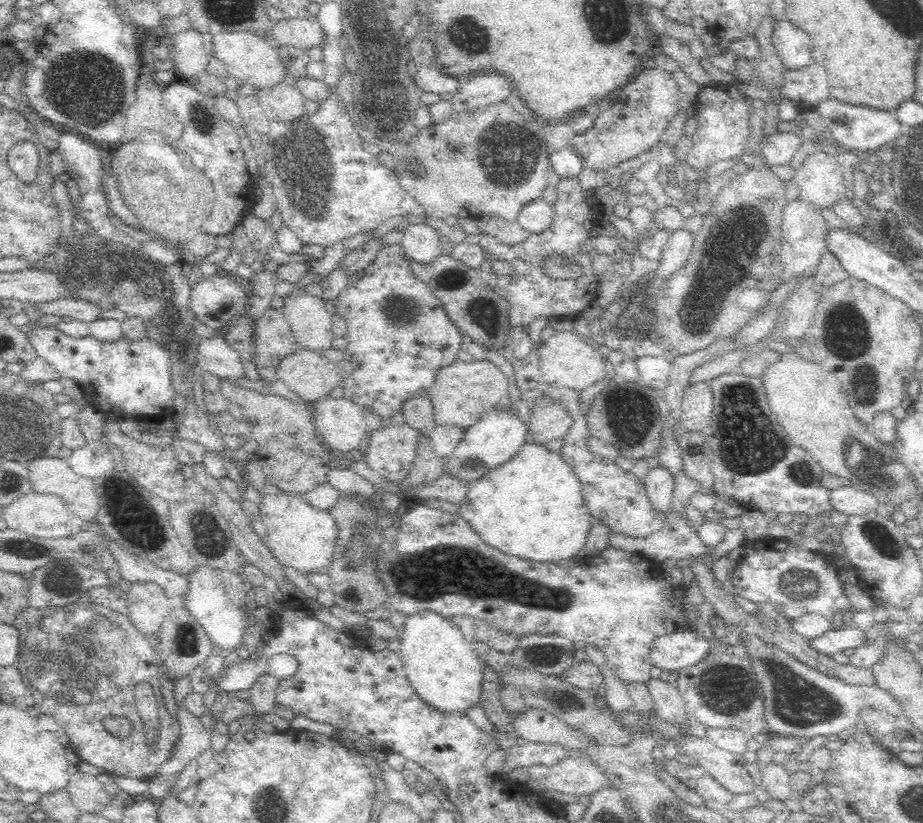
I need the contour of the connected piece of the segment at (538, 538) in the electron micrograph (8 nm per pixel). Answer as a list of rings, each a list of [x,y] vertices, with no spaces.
[[[527,440],[518,454],[476,481],[459,504],[458,515],[492,548],[526,560],[553,563],[579,555],[592,522],[572,466],[543,444]]]

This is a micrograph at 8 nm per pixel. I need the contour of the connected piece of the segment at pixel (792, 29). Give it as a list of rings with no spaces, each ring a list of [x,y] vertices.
[[[778,20],[773,24],[772,34],[770,36],[772,50],[774,54],[781,59],[781,64],[788,68],[800,68],[811,62],[808,54],[810,54],[810,38],[806,32],[800,32],[800,27],[788,22],[788,20]]]

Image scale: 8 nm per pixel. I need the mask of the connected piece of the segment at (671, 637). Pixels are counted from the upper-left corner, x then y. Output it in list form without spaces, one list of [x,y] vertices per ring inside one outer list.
[[[680,630],[652,640],[649,660],[663,670],[680,670],[698,666],[718,647],[715,640],[706,639],[696,630]]]

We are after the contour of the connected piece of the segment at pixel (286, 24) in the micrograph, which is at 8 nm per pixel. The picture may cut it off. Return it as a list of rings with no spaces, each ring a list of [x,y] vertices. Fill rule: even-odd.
[[[292,18],[278,22],[274,28],[274,40],[282,46],[294,46],[294,48],[314,48],[324,42],[324,32],[318,20],[316,24],[312,20],[300,20]]]

